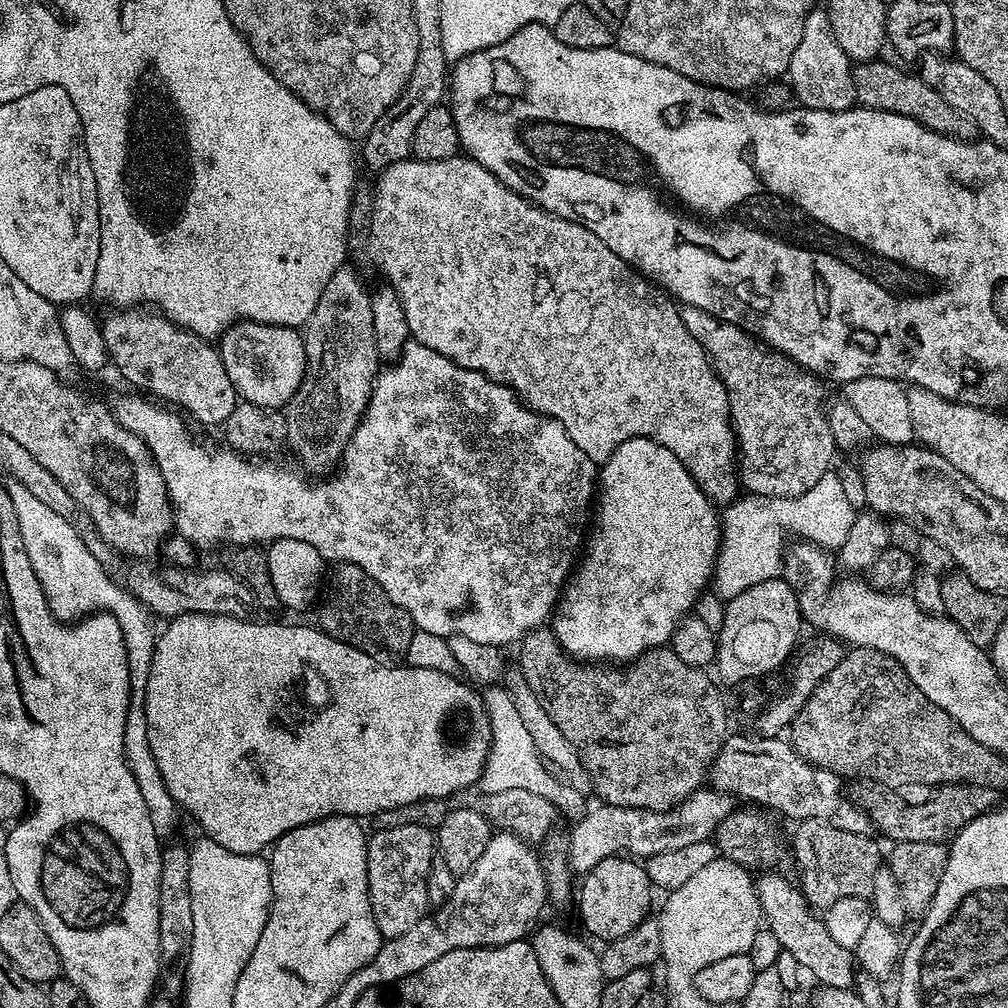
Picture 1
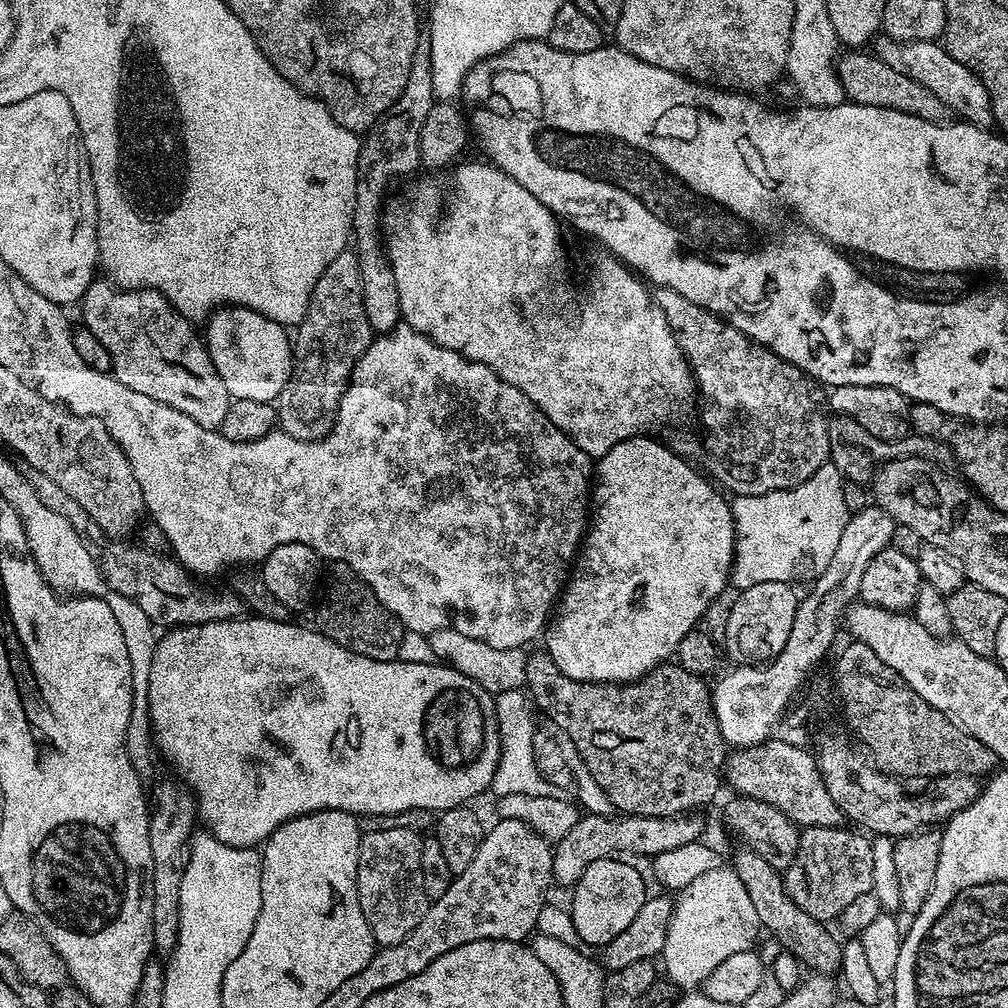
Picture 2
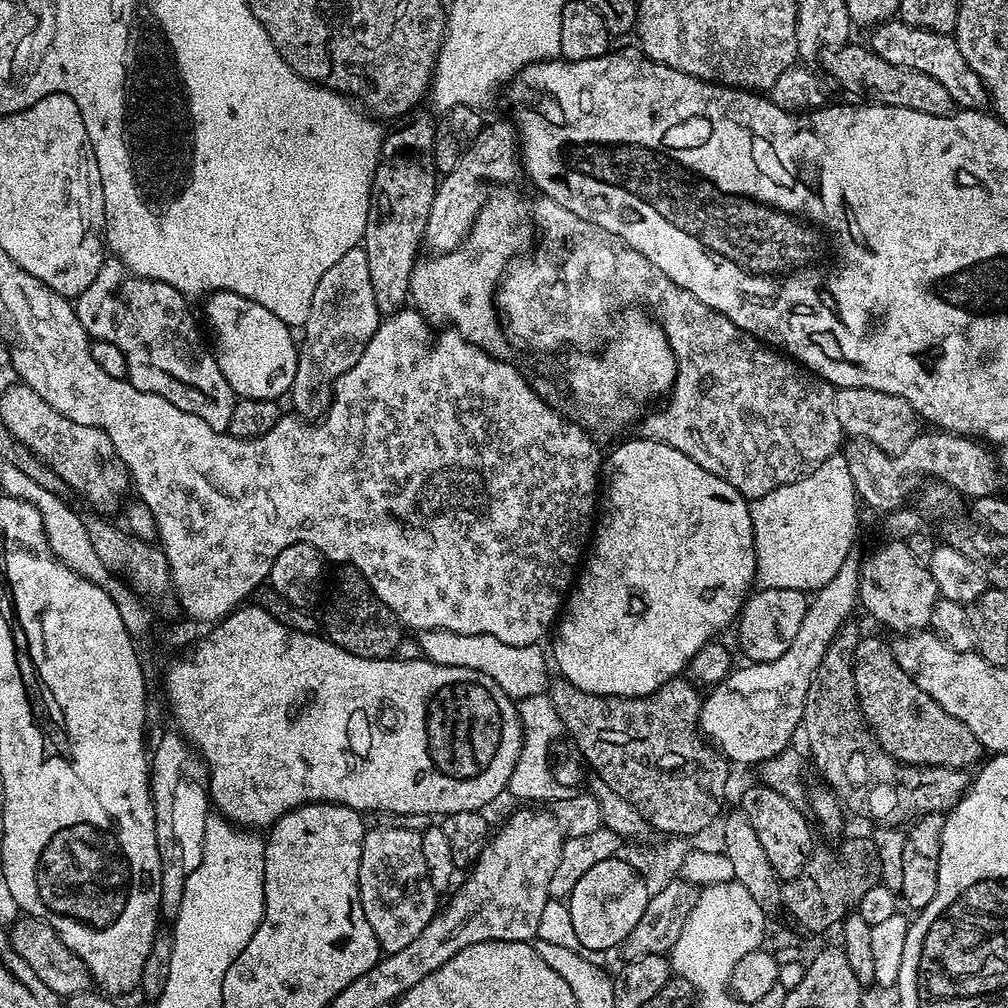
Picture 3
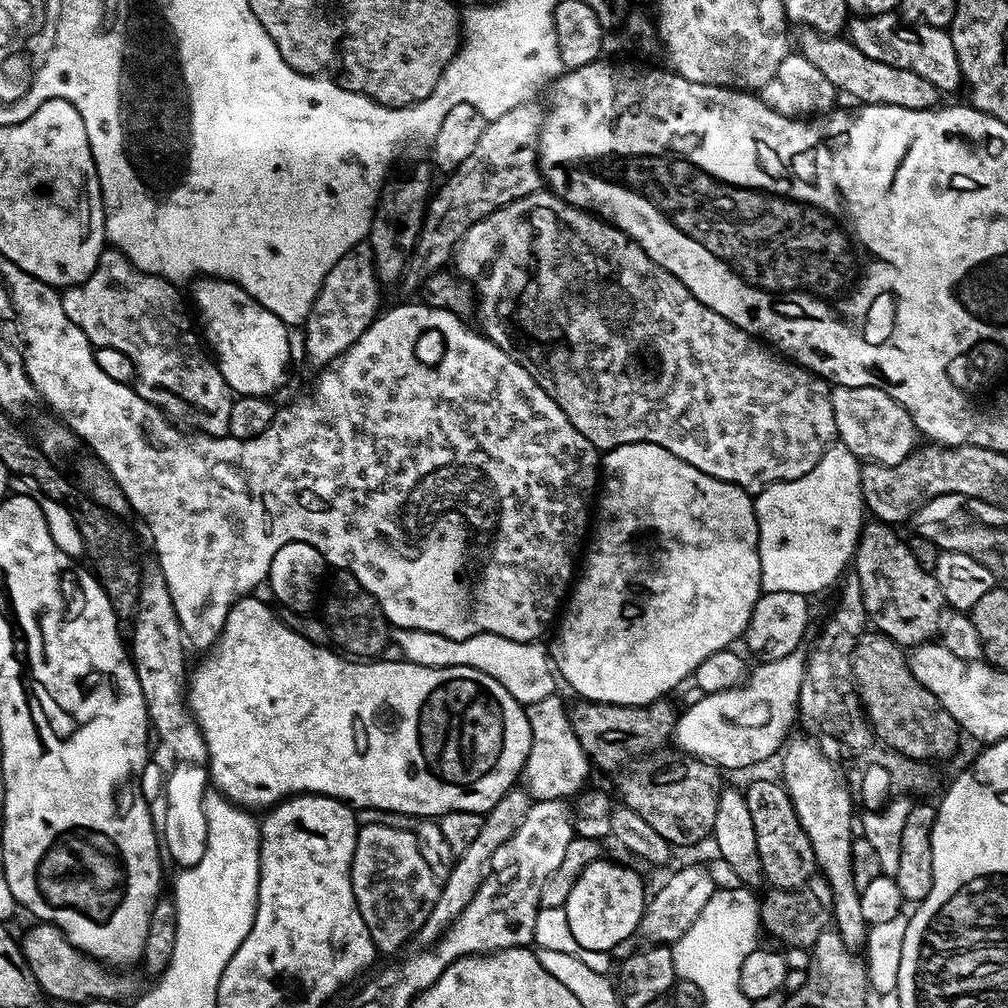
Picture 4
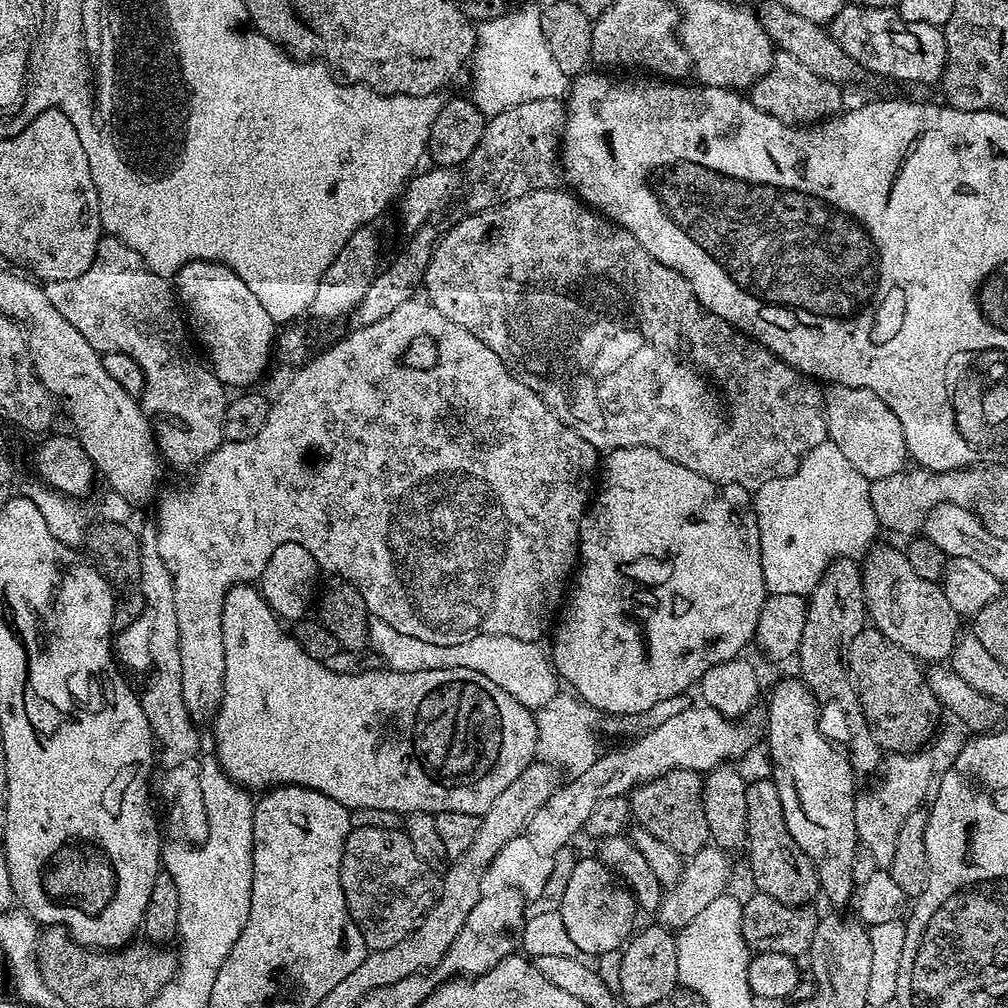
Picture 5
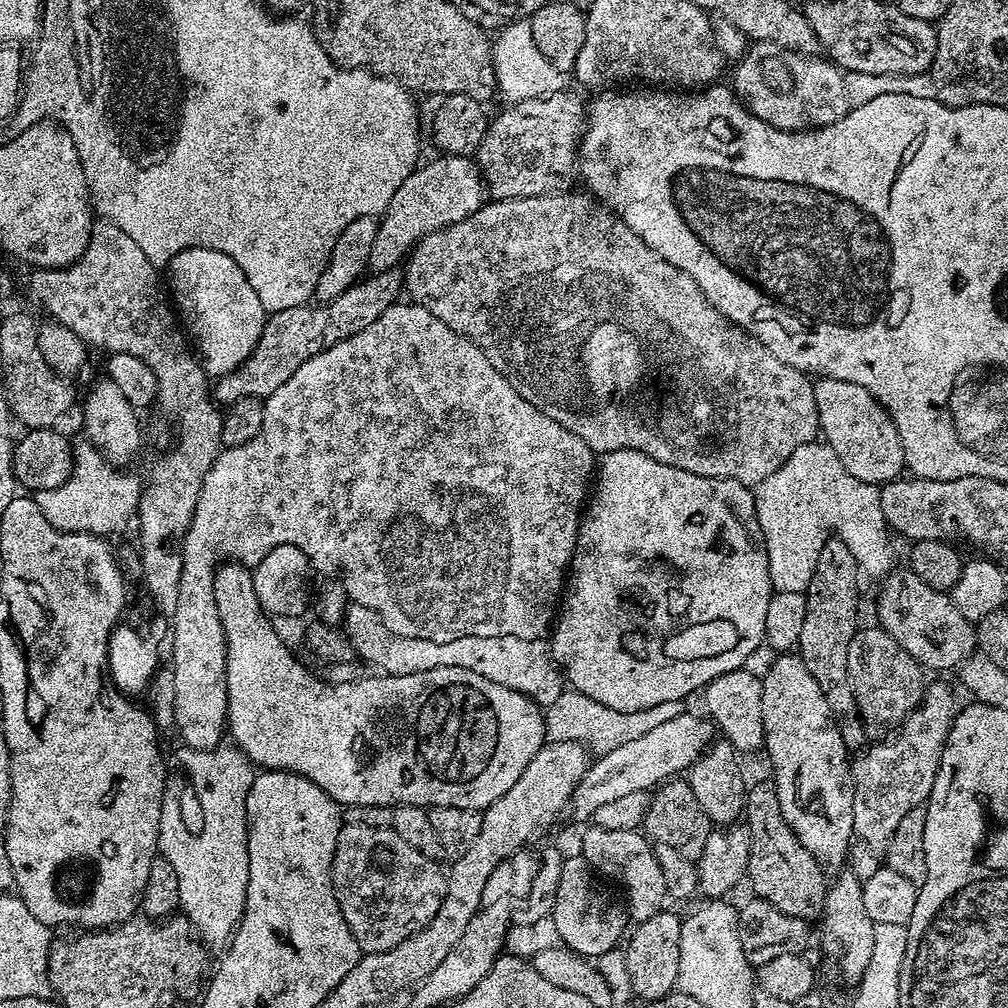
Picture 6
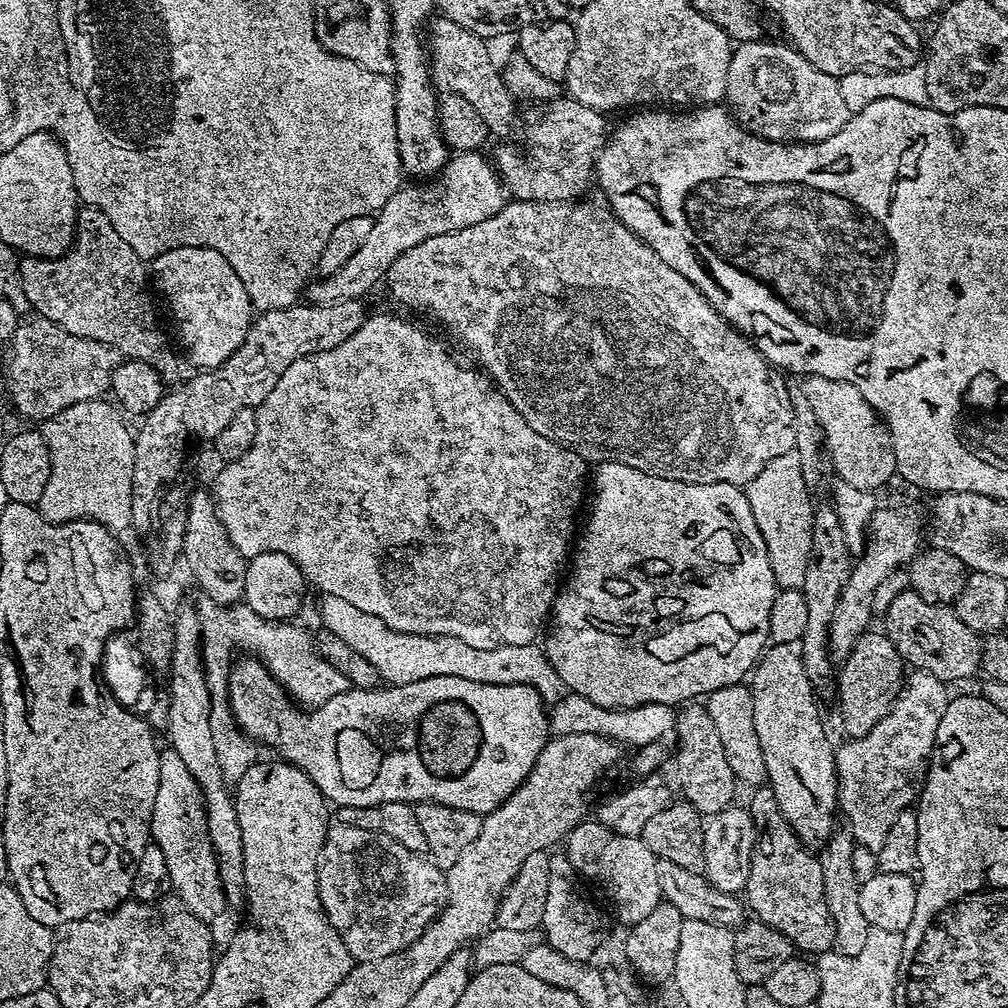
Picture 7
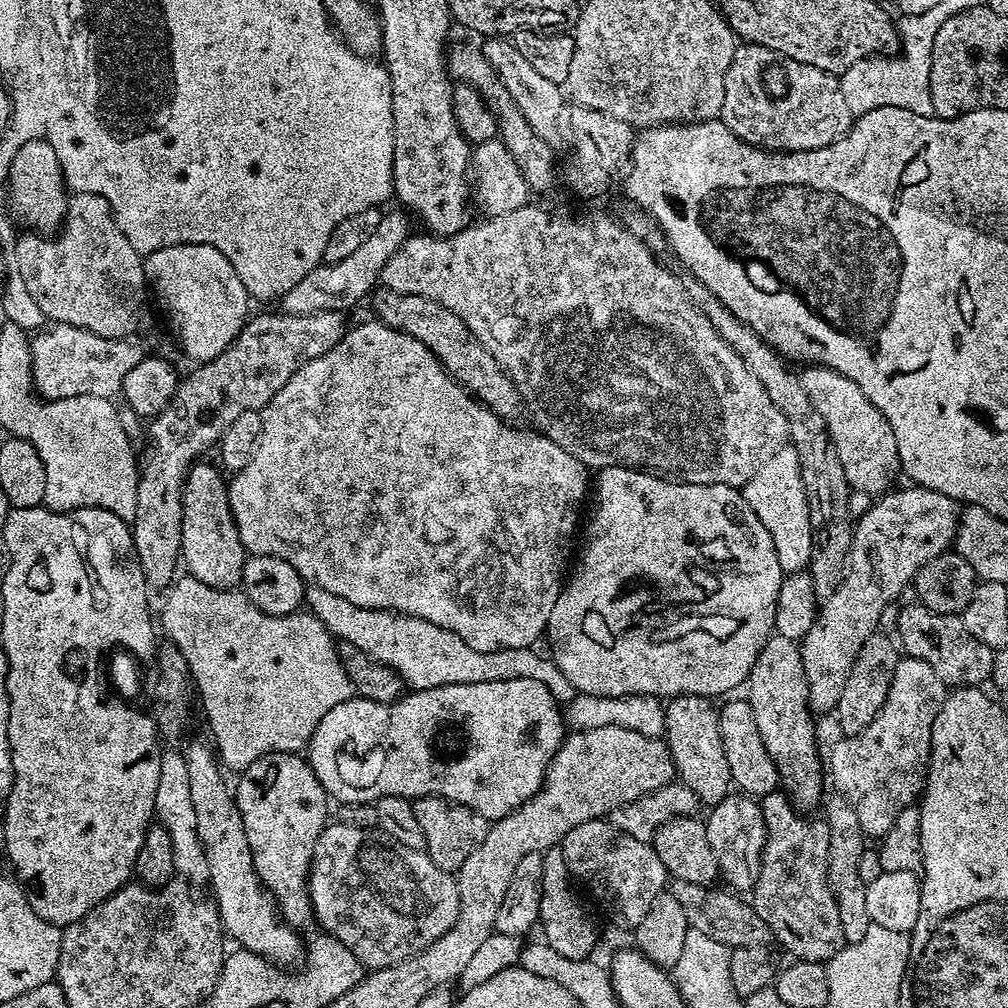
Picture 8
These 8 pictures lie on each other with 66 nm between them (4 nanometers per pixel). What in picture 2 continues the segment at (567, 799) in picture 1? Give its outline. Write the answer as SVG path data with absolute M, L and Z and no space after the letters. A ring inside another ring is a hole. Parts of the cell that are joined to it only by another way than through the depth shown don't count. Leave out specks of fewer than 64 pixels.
M512 689L497 695L495 702L496 717L500 727L500 761L498 762L498 770L492 779L491 795L494 794L493 797L496 798L506 794L534 794L542 798L561 796L562 789L556 784L551 784L532 765L532 735L536 732L536 724L532 721L534 708L529 697L523 691Z

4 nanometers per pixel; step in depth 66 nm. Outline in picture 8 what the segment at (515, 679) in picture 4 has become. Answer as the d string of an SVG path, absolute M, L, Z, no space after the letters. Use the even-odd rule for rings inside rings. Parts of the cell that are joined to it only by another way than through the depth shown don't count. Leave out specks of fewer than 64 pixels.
M309 587L305 603L311 615L319 618L329 633L339 641L350 642L376 661L390 666L411 689L432 689L442 685L469 685L473 682L506 681L510 678L532 678L542 682L551 696L566 706L578 695L576 688L553 661L538 654L537 649L511 648L500 651L476 651L460 637L444 627L434 626L424 619L406 616L383 608L358 607L346 598Z

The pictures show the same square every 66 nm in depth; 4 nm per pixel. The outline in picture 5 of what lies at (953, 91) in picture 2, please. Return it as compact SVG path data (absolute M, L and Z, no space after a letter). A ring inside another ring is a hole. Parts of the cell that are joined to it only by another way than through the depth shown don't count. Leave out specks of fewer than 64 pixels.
M855 2L845 3L844 9L831 20L830 31L834 42L865 73L933 85L944 74L946 42L943 31L926 22L906 22L893 9L863 8Z

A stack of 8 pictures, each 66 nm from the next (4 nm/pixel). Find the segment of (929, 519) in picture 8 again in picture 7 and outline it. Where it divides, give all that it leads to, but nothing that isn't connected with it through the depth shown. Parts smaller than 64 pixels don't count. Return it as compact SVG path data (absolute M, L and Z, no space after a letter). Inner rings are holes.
M881 507L872 517L870 531L866 536L868 549L859 553L858 559L852 565L852 573L848 585L842 590L840 601L835 610L830 633L830 652L837 661L847 660L856 645L859 636L869 631L872 620L872 603L876 600L876 591L888 580L891 572L902 569L917 552L921 551L920 516L916 512L907 512L904 508Z

